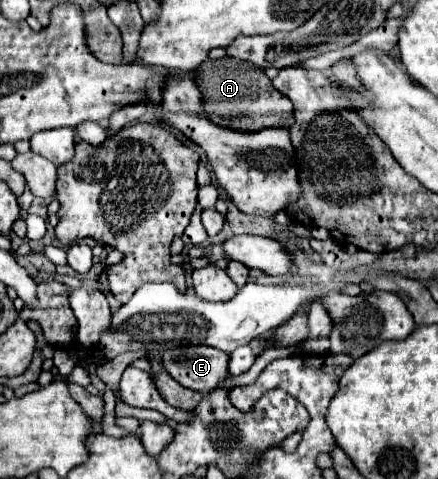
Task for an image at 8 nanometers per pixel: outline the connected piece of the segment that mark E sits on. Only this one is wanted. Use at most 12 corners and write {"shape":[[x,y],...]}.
{"shape":[[207,345],[163,353],[181,385],[209,393],[229,371],[229,355]]}

